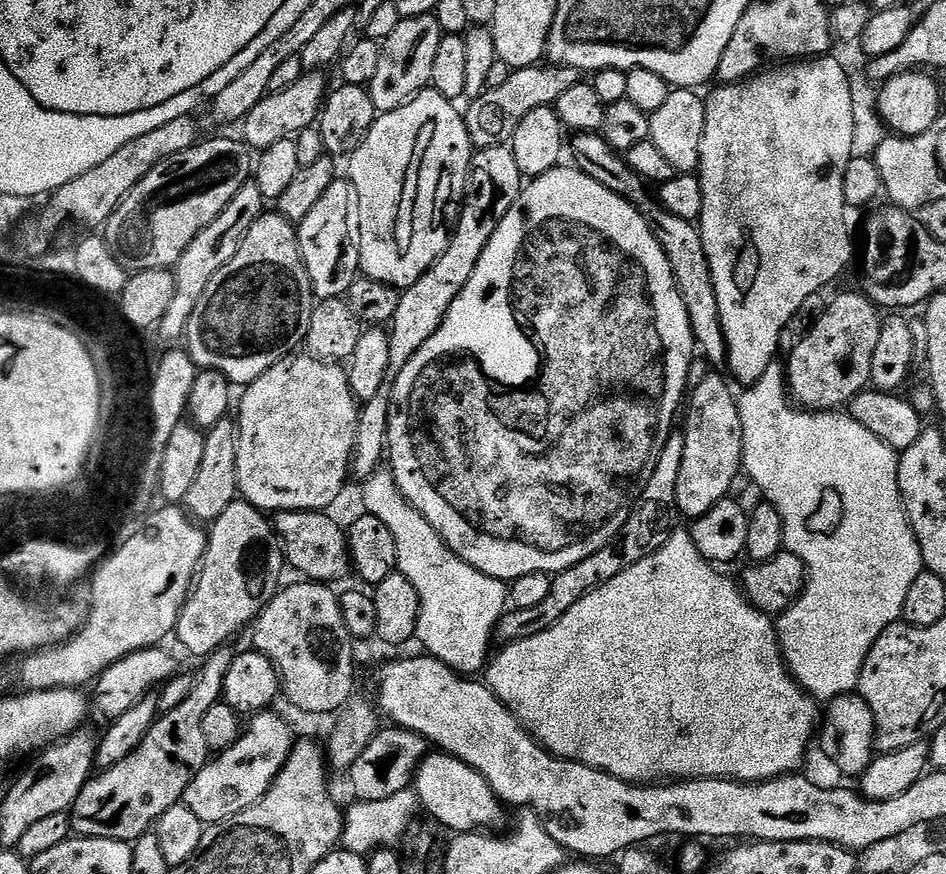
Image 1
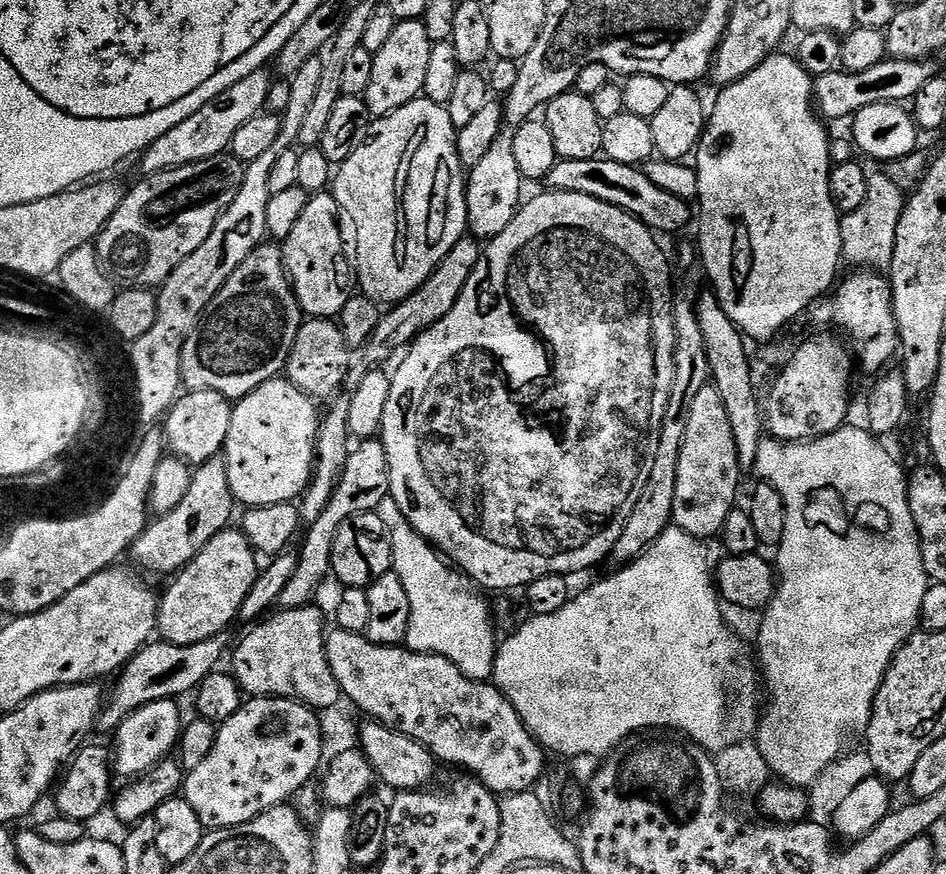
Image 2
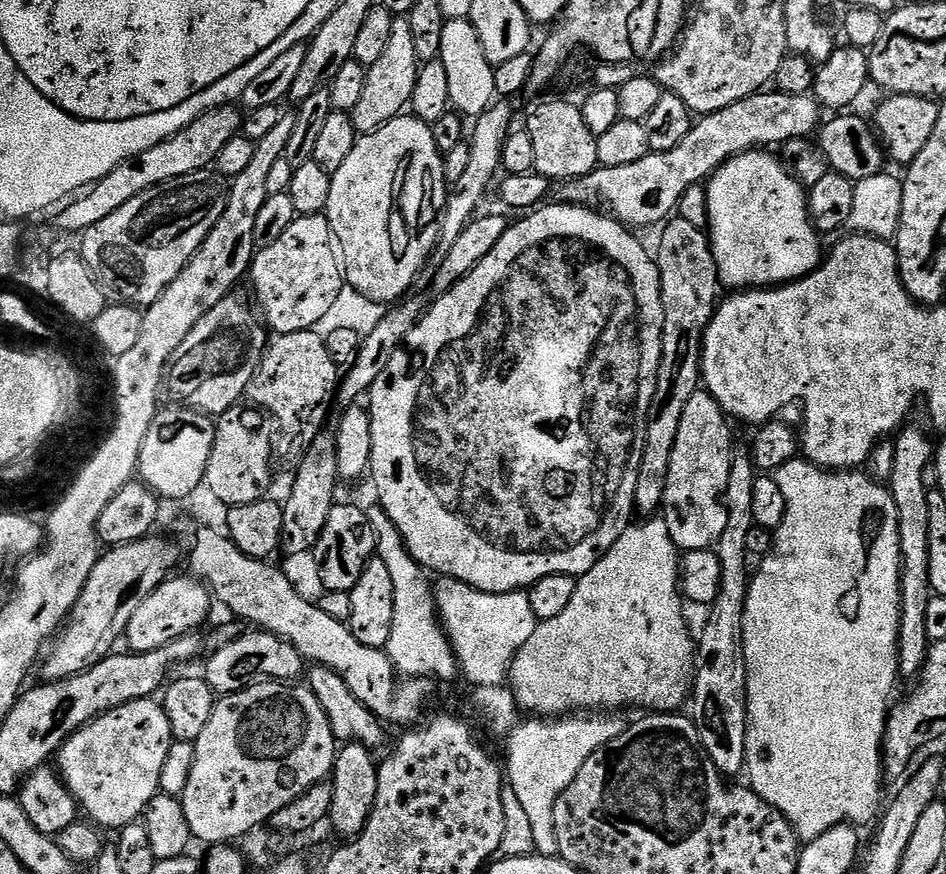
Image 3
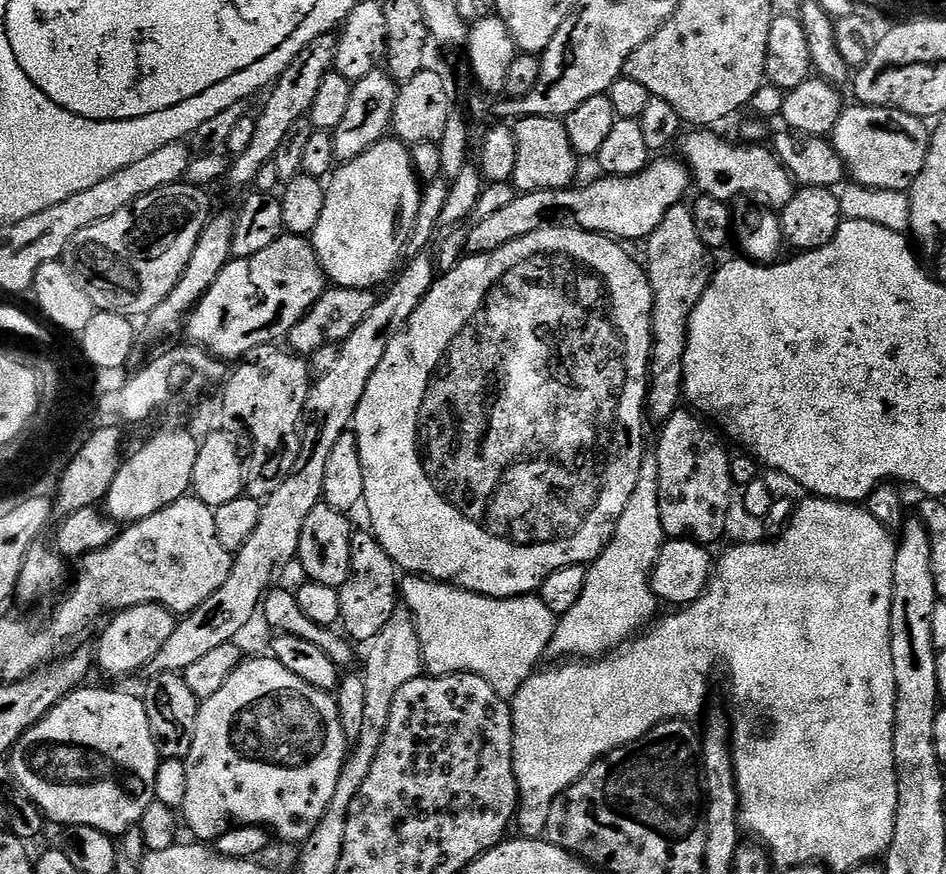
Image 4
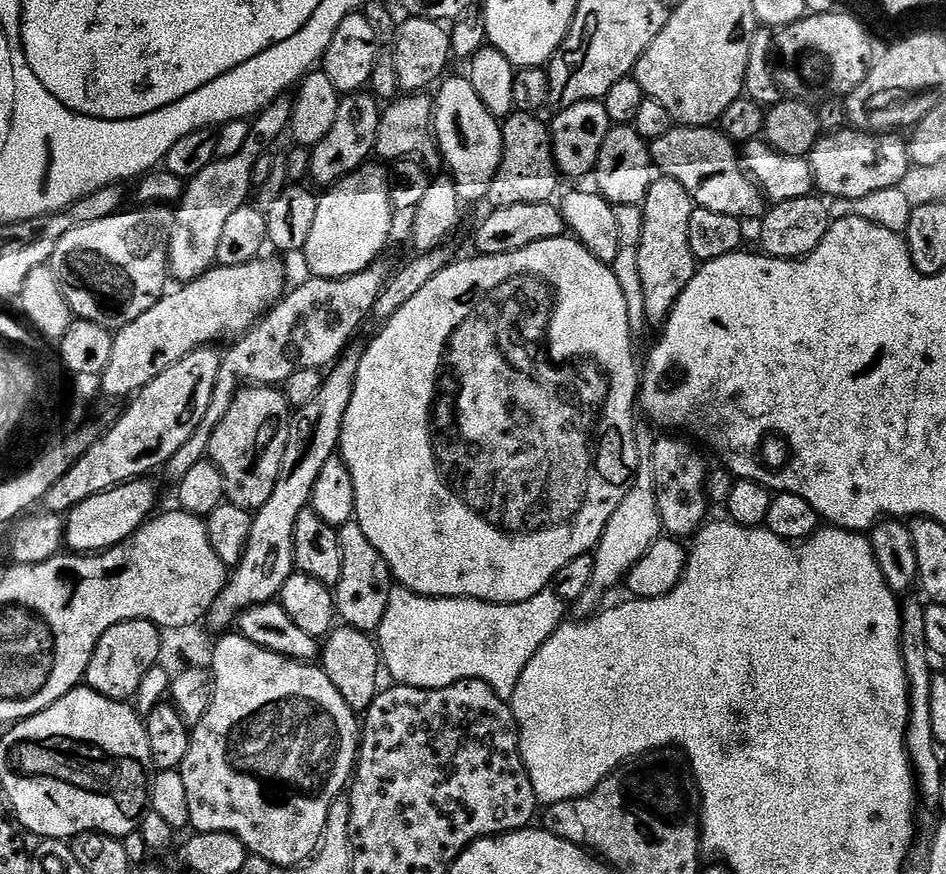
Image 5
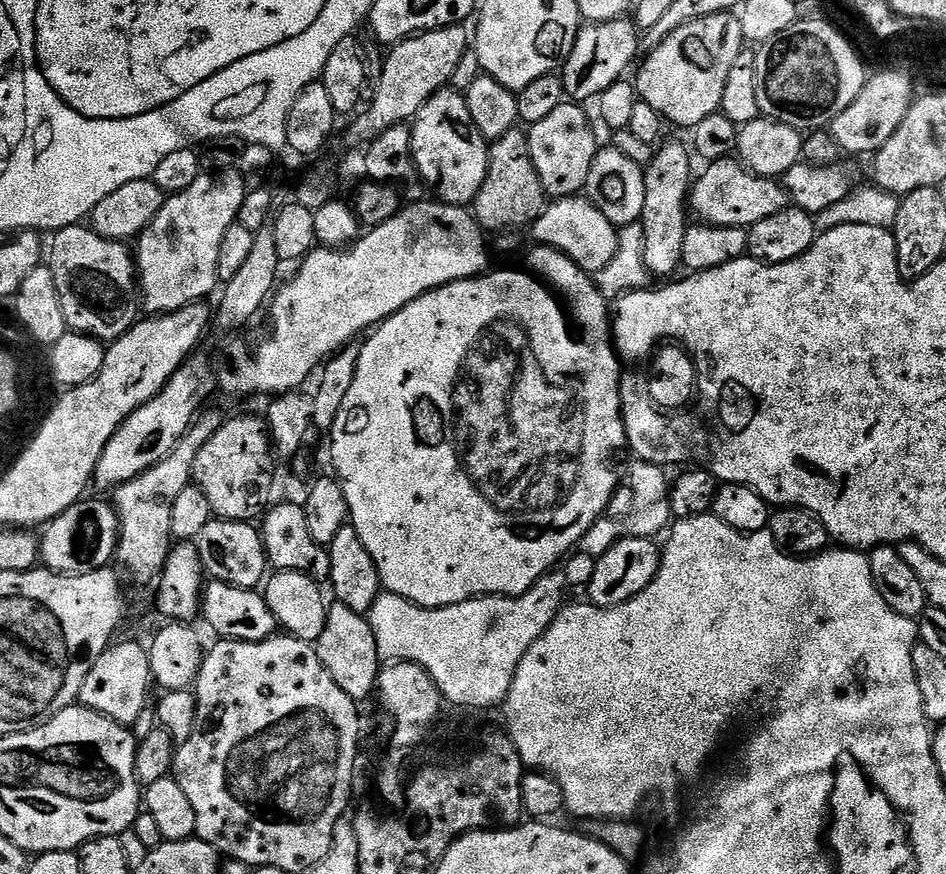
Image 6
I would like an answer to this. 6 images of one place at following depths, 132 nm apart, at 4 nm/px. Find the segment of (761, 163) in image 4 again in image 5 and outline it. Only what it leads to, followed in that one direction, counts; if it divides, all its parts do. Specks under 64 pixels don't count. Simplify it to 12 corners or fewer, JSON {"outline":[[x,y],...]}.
{"outline":[[674,126],[653,165],[697,208],[759,221],[766,197],[720,130]]}

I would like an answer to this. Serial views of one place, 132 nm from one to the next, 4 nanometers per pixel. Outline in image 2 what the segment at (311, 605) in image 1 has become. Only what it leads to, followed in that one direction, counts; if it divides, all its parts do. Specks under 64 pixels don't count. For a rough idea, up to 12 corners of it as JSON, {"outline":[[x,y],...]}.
{"outline":[[285,607],[231,649],[241,693],[313,710],[342,693],[325,614]]}

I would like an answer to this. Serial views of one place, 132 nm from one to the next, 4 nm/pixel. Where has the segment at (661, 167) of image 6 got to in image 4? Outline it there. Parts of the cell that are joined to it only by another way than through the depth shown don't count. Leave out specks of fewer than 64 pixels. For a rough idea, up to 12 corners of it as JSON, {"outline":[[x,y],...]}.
{"outline":[[692,209],[648,237],[646,412],[681,407],[688,327],[714,272]]}

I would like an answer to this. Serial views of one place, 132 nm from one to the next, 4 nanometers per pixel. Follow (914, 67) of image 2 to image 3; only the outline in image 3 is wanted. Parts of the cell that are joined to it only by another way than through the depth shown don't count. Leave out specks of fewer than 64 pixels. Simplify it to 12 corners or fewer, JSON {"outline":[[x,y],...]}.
{"outline":[[761,90],[674,150],[597,166],[555,199],[660,226],[732,156],[811,137],[815,95]]}

